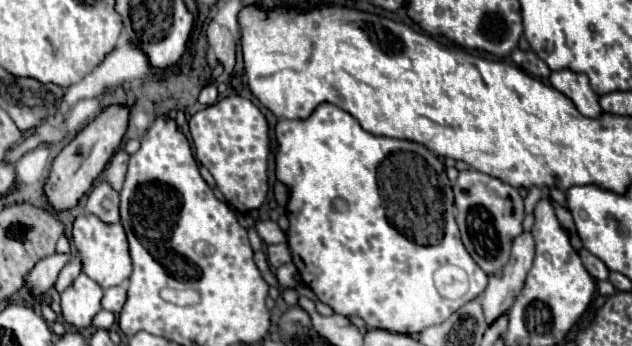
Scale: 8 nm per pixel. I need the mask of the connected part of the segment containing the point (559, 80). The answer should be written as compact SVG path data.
M570 69L554 71L550 75L550 83L554 89L558 89L562 95L572 99L576 109L586 117L598 117L602 113L598 105L598 95L592 91L588 77L582 73L574 73Z

